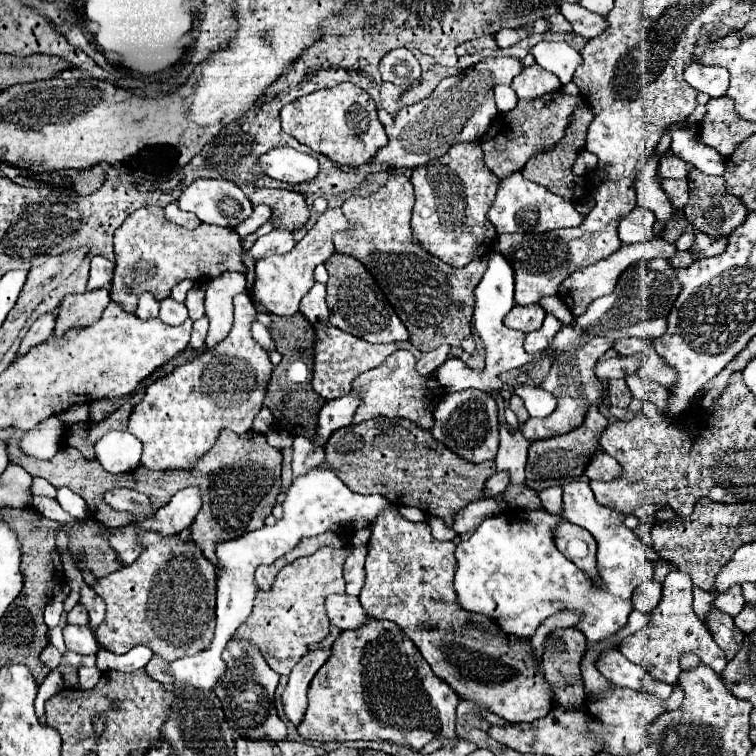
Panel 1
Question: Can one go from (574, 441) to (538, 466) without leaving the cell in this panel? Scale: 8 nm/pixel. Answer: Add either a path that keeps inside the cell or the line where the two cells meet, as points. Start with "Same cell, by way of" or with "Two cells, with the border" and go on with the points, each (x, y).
Same cell, by way of (574, 453)

